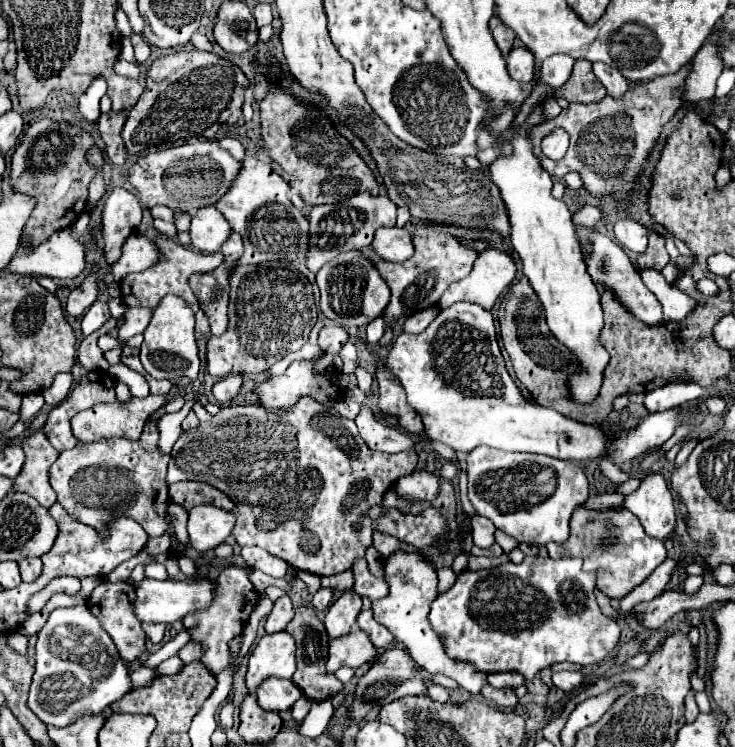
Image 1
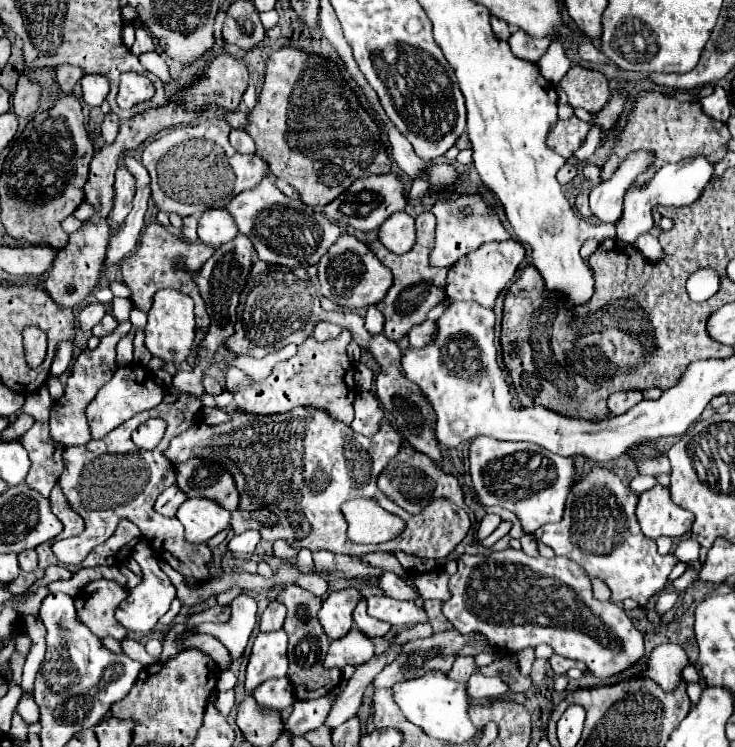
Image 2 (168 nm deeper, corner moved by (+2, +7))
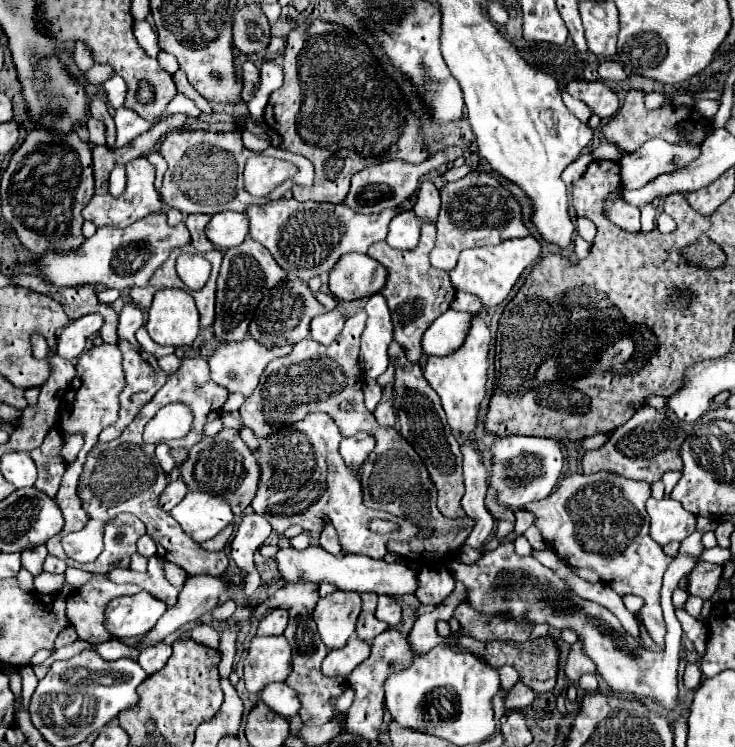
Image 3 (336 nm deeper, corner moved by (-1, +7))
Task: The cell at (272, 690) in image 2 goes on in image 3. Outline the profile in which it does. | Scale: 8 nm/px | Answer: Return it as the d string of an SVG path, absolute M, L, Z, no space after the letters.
M286 683L280 685L268 685L268 689L262 689L260 699L278 715L290 719L292 715L298 713L300 709L300 701L294 689L290 689Z

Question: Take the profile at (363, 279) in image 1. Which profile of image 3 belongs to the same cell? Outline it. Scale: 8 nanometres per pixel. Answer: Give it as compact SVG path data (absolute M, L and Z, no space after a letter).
M346 253L332 267L328 285L340 301L352 301L376 295L388 281L388 269L366 253Z

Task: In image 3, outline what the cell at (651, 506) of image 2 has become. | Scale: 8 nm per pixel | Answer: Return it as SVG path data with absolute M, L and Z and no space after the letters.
M650 497L646 501L646 511L650 515L650 535L660 545L684 541L696 529L696 517L674 499L656 501Z

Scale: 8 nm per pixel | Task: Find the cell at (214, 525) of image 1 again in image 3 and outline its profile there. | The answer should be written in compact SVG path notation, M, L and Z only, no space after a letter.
M200 491L186 493L170 515L196 543L212 539L234 521L234 515L222 497L212 497L210 493Z

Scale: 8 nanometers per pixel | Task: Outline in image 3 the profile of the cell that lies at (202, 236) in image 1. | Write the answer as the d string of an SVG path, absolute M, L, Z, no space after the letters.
M232 211L212 215L206 229L206 237L218 249L230 249L234 245L240 245L246 235L248 235L248 217L244 213Z

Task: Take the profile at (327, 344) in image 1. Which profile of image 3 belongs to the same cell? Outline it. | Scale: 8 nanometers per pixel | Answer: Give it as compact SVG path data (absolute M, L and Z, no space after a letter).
M336 309L328 311L320 317L314 317L314 321L310 323L310 333L312 333L314 341L330 345L342 331L344 321L346 321L346 317L340 311L336 311Z

